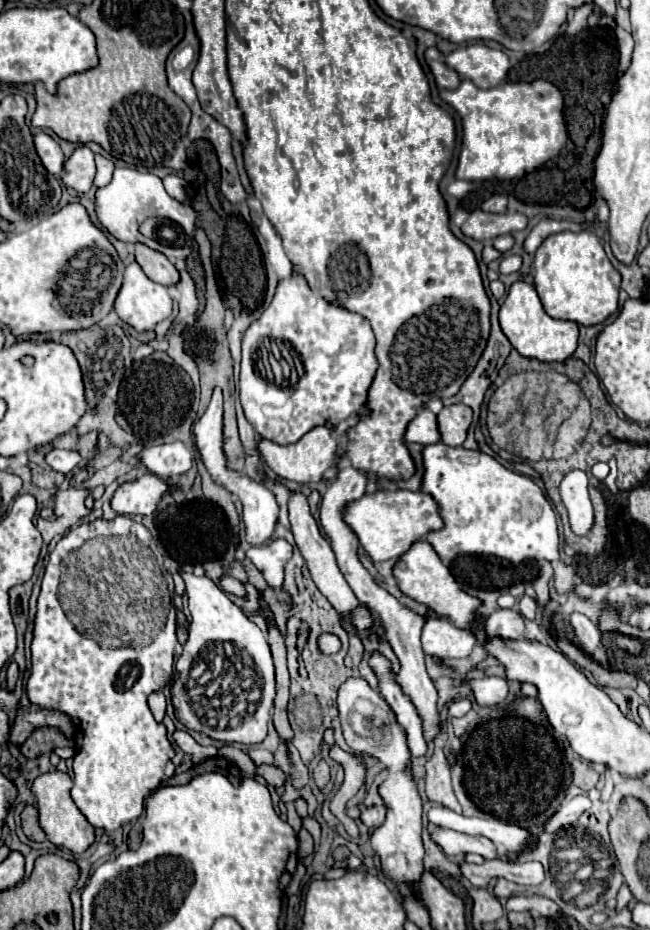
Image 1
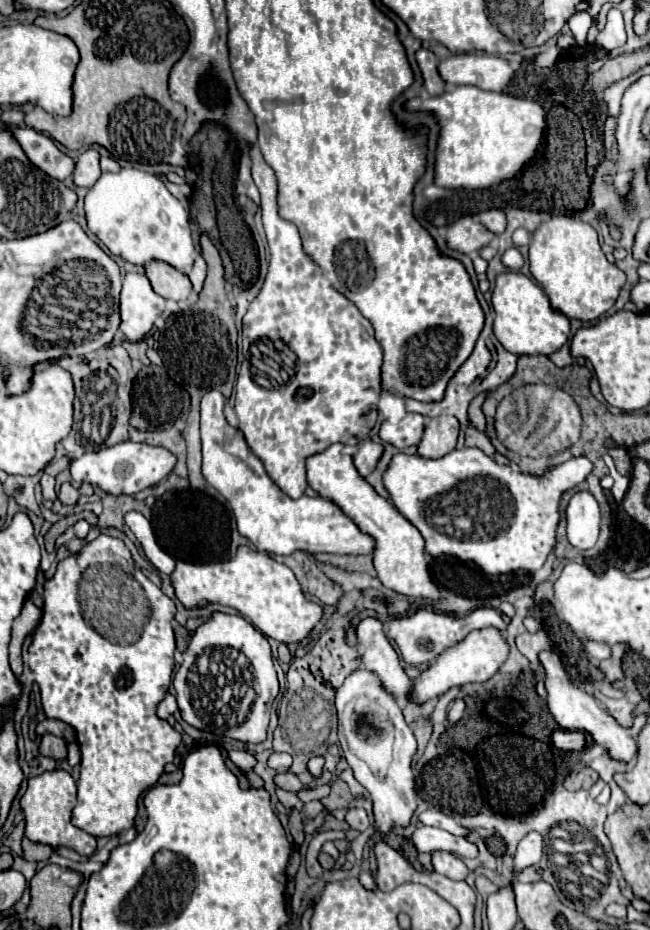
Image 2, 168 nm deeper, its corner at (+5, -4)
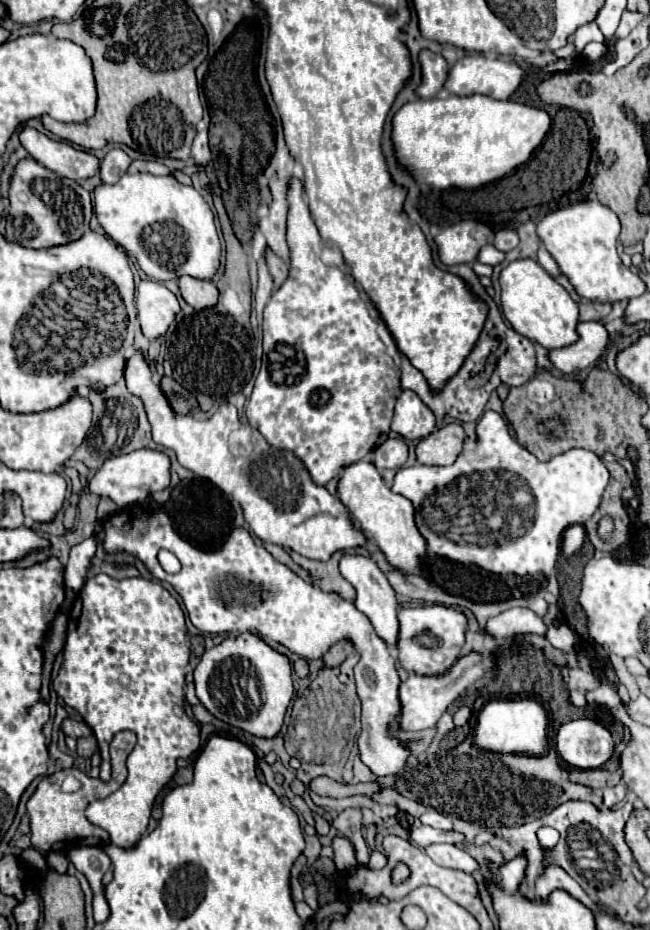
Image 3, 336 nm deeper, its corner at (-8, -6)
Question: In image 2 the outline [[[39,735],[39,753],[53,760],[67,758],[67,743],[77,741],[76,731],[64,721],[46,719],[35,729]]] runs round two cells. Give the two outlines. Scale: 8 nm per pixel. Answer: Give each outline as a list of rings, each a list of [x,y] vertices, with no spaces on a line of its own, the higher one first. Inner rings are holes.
[[[46,719],[41,721],[35,730],[40,738],[44,737],[46,734],[53,734],[59,738],[64,738],[66,743],[74,743],[77,741],[76,731],[74,731],[72,726],[66,724],[64,721]]]
[[[46,734],[38,742],[39,753],[44,755],[44,757],[49,757],[55,761],[67,758],[67,743],[64,738],[59,738],[53,734]]]

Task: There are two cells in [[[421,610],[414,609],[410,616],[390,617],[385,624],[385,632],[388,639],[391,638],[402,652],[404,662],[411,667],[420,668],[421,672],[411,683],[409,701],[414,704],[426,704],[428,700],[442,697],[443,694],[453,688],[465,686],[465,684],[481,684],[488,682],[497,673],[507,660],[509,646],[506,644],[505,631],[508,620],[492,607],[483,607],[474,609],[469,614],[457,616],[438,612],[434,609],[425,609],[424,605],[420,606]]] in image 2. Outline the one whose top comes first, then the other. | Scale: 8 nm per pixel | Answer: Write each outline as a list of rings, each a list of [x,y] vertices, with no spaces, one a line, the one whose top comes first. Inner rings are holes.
[[[424,605],[420,608],[421,610],[418,612],[418,608],[414,609],[410,616],[390,617],[388,623],[385,624],[388,639],[391,638],[398,645],[404,662],[411,667],[424,668],[424,666],[433,663],[438,655],[444,653],[444,650],[454,646],[460,640],[464,640],[476,629],[492,627],[505,634],[507,628],[508,620],[492,607],[474,609],[464,616],[438,612],[434,609],[428,610]]]
[[[492,627],[474,630],[464,640],[444,650],[444,653],[438,655],[433,663],[420,668],[420,674],[411,683],[409,701],[422,706],[428,700],[442,697],[453,688],[488,682],[500,672],[507,660],[508,648],[505,635],[500,630]]]

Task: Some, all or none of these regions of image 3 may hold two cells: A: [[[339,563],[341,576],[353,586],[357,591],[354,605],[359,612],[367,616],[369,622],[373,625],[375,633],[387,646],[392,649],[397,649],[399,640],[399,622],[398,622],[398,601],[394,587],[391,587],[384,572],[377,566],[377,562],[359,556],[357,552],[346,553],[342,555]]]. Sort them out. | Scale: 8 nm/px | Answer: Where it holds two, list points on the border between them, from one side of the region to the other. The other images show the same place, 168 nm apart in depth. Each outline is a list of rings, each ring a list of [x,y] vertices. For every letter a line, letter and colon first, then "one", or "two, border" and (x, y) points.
A: one

